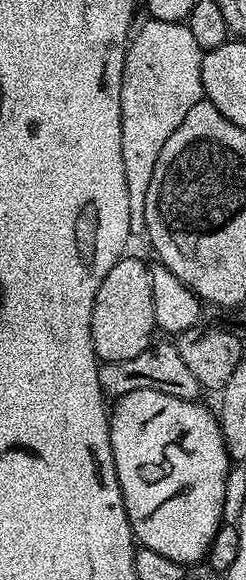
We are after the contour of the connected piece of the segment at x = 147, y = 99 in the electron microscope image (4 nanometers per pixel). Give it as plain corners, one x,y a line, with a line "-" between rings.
151,18
135,29
128,45
128,53
124,59
122,74
122,166
126,166
126,194
130,194
130,230
132,236
138,238
145,235
144,211
146,210
146,190
150,190
150,178
154,178
154,166
158,162
158,154
162,146
166,146
166,138
182,126
182,118
191,108
205,99
202,78
200,77
200,57
202,49
194,42
194,34
190,34
187,23
162,22

